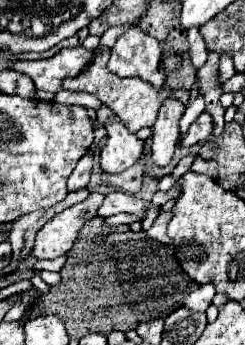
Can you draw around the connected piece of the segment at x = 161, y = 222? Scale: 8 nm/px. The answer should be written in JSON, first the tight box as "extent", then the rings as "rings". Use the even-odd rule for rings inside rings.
{"extent":[147,211,171,243],"rings":[[[161,211],[161,215],[155,219],[151,229],[147,231],[149,237],[153,237],[155,241],[161,241],[161,243],[171,243],[169,235],[167,235],[167,221],[169,221],[169,217],[171,217],[169,211]]]}

